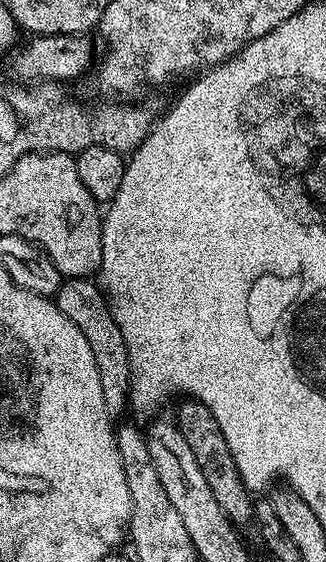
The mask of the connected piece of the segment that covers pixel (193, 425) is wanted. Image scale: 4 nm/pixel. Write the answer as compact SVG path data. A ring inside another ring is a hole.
M195 399L181 401L184 402L177 407L174 414L176 426L186 438L186 444L194 450L194 460L198 462L198 467L215 501L218 502L218 507L222 507L222 511L232 520L233 525L251 526L254 521L254 497L242 483L242 475L238 475L238 467L234 467L234 455L230 455L230 447L226 444L226 438L222 436L222 427L218 419L214 419L212 409L206 407L203 401Z

